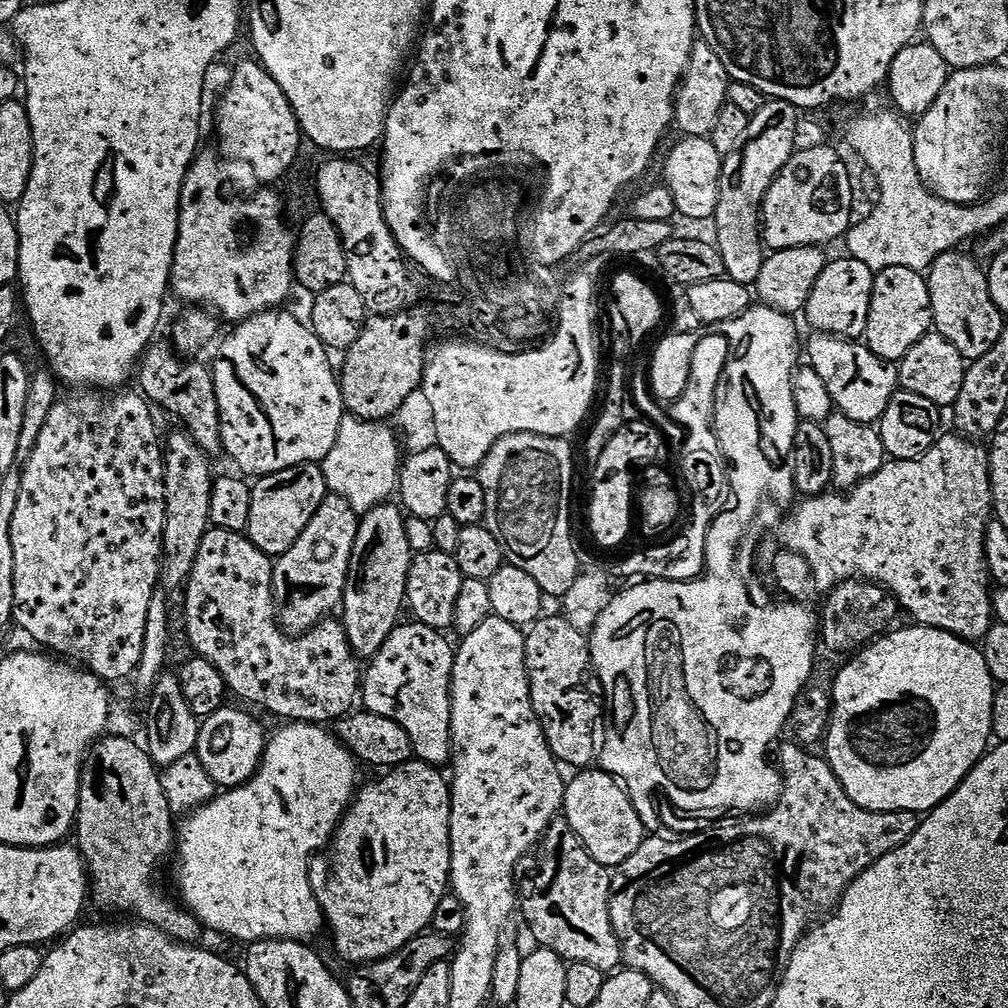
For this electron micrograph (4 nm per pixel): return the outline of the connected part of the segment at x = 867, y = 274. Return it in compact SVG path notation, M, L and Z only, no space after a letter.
M849 256L825 263L806 305L811 331L841 340L859 341L868 325L870 298L873 296L875 273L865 263Z

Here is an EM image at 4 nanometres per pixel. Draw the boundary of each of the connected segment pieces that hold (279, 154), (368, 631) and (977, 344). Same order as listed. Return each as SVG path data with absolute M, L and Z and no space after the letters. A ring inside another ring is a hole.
M260 76L260 80L256 80L256 84L252 84L252 88L248 88L248 84L244 84L244 88L240 88L240 96L233 99L225 99L225 104L218 108L218 138L224 142L224 152L232 152L232 156L244 156L244 134L258 134L258 168L262 175L265 175L263 185L271 185L279 176L284 176L292 168L292 163L296 160L296 155L302 151L302 145L298 143L296 137L296 112L290 106L287 94L282 90L282 86L278 86L278 82L274 78L264 80L264 76Z
M391 502L381 503L379 507L373 509L372 512L362 516L356 529L356 545L354 546L353 558L356 564L360 566L359 584L352 584L352 592L349 593L348 613L343 620L344 631L348 634L348 643L361 657L371 658L376 653L376 644L386 642L388 636L401 623L400 611L405 611L406 597L408 594L408 575L412 573L412 558L414 551L408 541L408 525L406 516L399 508L395 508ZM372 612L380 612L380 620L376 620L376 616L372 616Z
M960 250L941 254L926 272L928 293L932 303L935 331L945 336L962 354L965 361L982 358L996 345L1006 326L1006 318L990 298L989 282L983 267L979 268Z

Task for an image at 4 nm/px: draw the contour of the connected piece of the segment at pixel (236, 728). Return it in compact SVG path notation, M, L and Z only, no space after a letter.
M225 706L219 708L213 716L203 717L194 756L213 784L221 789L236 788L248 779L249 783L259 773L265 747L266 735L264 736L263 730L260 729L259 722L236 708Z

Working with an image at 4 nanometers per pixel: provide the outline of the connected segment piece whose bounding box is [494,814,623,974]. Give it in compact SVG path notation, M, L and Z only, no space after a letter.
M562 814L544 831L535 845L534 854L537 856L529 859L528 870L521 869L517 875L515 894L506 898L502 906L494 908L509 908L512 914L524 912L523 923L544 947L556 951L564 962L584 964L602 974L612 974L610 972L621 967L623 949L612 930L614 886L610 884L611 871L594 862Z

